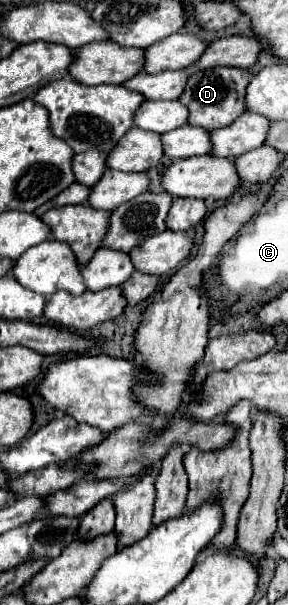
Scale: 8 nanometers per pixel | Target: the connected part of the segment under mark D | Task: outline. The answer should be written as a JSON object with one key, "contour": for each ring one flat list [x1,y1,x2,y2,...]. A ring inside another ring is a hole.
{"contour":[[213,67,205,71,197,71,189,77,181,103,189,109,189,123,195,127,207,127,209,131,231,125,245,111,245,77,247,85,251,81,251,73,239,67]]}

